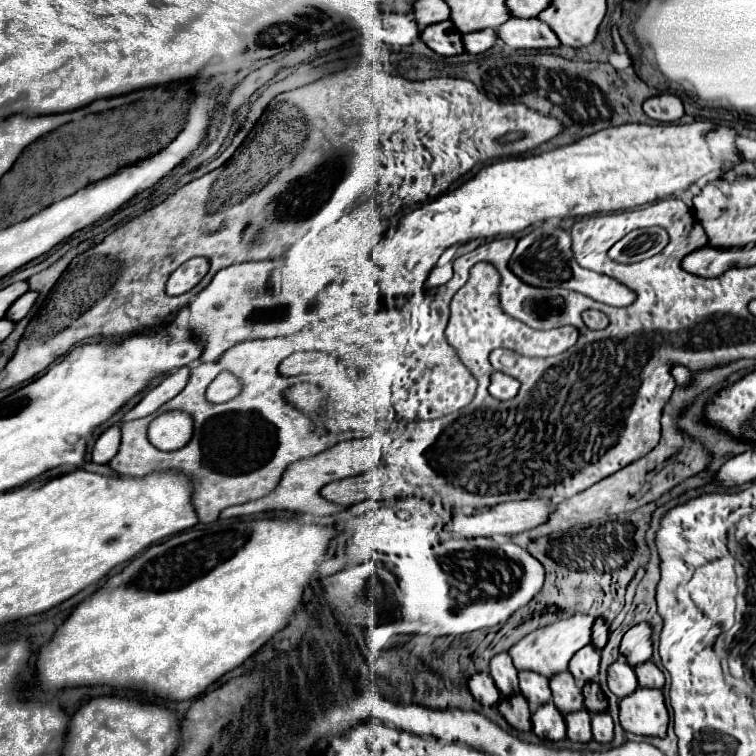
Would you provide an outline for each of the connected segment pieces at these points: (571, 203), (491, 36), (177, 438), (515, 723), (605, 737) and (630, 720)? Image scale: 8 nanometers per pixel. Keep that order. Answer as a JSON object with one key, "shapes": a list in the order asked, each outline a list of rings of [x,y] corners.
{"shapes":[[[[699,121],[699,123],[689,123],[689,125],[619,125],[619,127],[609,127],[609,129],[603,129],[603,131],[597,131],[589,137],[583,137],[571,145],[563,145],[563,147],[557,147],[553,151],[545,151],[545,153],[539,153],[539,155],[527,155],[527,157],[509,157],[509,159],[503,159],[503,161],[495,161],[487,167],[483,167],[475,177],[471,177],[469,181],[465,181],[463,185],[459,185],[457,189],[449,191],[449,193],[443,193],[441,197],[417,207],[415,211],[411,211],[409,215],[401,217],[397,223],[393,223],[389,227],[389,231],[385,233],[385,239],[381,243],[381,247],[377,251],[373,251],[373,267],[375,269],[383,269],[385,273],[385,285],[389,283],[389,277],[391,281],[399,275],[403,275],[403,289],[397,291],[397,293],[409,293],[417,287],[421,287],[427,279],[427,275],[431,273],[431,269],[437,265],[439,257],[451,249],[451,247],[459,247],[459,245],[465,245],[473,239],[493,239],[493,237],[513,237],[529,227],[535,227],[537,223],[543,223],[543,221],[563,221],[563,219],[581,219],[581,217],[591,217],[591,215],[599,215],[599,213],[617,213],[617,211],[627,211],[627,209],[633,209],[633,207],[639,207],[641,205],[654,203],[657,200],[662,200],[687,187],[691,186],[691,183],[695,183],[697,179],[713,173],[713,171],[723,171],[727,163],[739,163],[737,159],[737,147],[735,147],[735,131],[729,129],[729,127],[707,127],[705,121]]],[[[483,29],[483,31],[475,31],[471,35],[463,35],[463,45],[467,47],[467,53],[483,53],[487,49],[491,49],[497,41],[497,31],[495,29]]],[[[181,411],[163,413],[149,425],[149,441],[161,451],[185,447],[185,443],[191,439],[191,433],[193,433],[191,417]]],[[[513,695],[511,699],[501,699],[497,705],[497,711],[517,731],[525,731],[525,733],[531,731],[531,711],[529,711],[527,699],[523,699],[523,695]]],[[[599,713],[591,719],[593,739],[597,743],[611,743],[613,739],[613,719],[607,713]]],[[[637,687],[619,703],[619,721],[627,733],[643,737],[665,737],[669,715],[659,689]]]]}

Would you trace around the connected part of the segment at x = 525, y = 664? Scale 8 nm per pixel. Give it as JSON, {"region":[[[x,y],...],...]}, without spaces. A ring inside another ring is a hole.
{"region":[[[573,615],[569,619],[563,619],[563,621],[557,621],[549,627],[543,627],[535,633],[529,633],[525,635],[517,645],[513,645],[509,649],[509,655],[517,667],[517,671],[535,671],[543,677],[553,677],[555,673],[561,673],[561,671],[567,671],[569,669],[569,661],[571,657],[583,649],[585,645],[591,645],[591,631],[593,631],[593,623],[595,623],[595,617],[591,615]]]}

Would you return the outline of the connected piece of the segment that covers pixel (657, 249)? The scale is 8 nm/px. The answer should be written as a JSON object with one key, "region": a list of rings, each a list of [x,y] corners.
{"region":[[[647,227],[627,233],[621,241],[625,243],[625,263],[637,263],[659,255],[669,243],[669,233],[663,227]]]}

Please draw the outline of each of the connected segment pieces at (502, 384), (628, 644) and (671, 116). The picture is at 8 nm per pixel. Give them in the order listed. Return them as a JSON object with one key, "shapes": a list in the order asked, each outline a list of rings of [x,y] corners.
{"shapes":[[[[493,373],[491,375],[491,385],[489,385],[489,393],[495,397],[495,399],[501,399],[501,401],[509,401],[513,397],[517,397],[519,393],[519,387],[521,383],[509,375],[503,375],[503,373]]],[[[639,623],[631,627],[621,641],[621,655],[627,659],[631,667],[637,667],[645,663],[651,653],[653,653],[653,643],[651,643],[651,625],[649,623]]],[[[667,93],[647,99],[647,103],[643,103],[643,111],[651,119],[663,123],[673,123],[685,115],[683,101],[677,95],[667,95]]]]}

